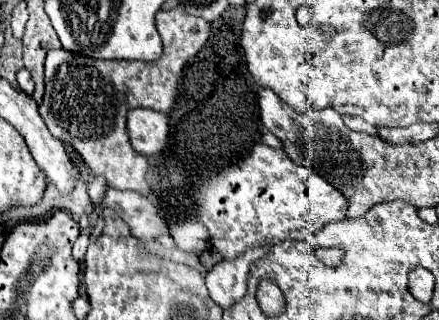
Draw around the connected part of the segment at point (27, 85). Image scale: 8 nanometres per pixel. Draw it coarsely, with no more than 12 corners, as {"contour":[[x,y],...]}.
{"contour":[[27,69],[17,73],[19,89],[33,95],[33,79]]}

